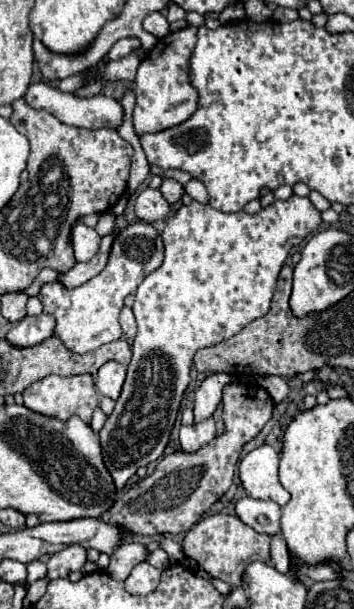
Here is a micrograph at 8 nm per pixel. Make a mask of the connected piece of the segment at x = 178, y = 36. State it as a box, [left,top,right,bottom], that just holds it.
[133,26,197,134]

